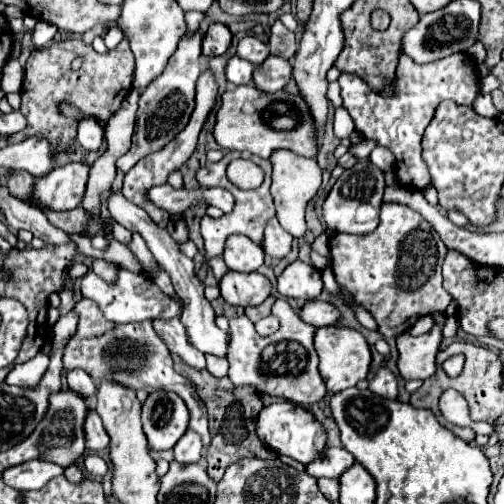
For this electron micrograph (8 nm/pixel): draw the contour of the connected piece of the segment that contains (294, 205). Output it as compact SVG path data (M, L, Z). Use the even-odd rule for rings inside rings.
M289 150L273 152L271 162L273 162L271 194L275 200L275 208L277 208L277 220L287 232L291 232L295 238L301 238L307 232L307 224L305 224L307 202L317 194L321 186L321 168L313 158L297 156Z

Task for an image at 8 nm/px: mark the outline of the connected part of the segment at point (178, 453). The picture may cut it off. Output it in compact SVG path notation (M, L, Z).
M187 430L183 434L183 438L173 448L175 460L181 462L181 464L195 464L195 462L199 462L201 460L201 446L203 446L201 438L195 432Z

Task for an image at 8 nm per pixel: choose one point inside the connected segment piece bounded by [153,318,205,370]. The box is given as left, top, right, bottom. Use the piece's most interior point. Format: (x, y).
(173, 333)

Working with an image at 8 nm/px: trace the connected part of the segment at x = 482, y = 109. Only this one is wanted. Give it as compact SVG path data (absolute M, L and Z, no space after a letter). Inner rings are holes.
M479 94L479 96L477 96L475 112L483 114L483 116L491 116L491 118L497 118L497 116L499 116L499 112L497 112L497 108L493 106L493 102L491 102L491 96L489 96L489 94Z

